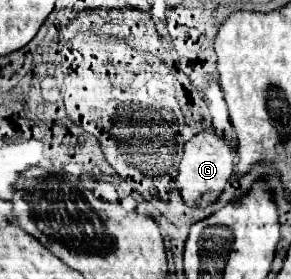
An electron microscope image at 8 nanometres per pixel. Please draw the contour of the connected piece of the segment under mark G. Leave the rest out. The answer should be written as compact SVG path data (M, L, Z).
M212 128L200 132L192 140L188 140L184 144L184 156L178 166L178 176L176 176L176 186L180 190L182 200L188 206L198 206L198 208L204 208L204 206L216 202L218 196L224 192L226 182L230 180L230 174L234 168L234 164L232 164L234 156L236 156L236 152L228 146L226 138L218 138L212 132Z

